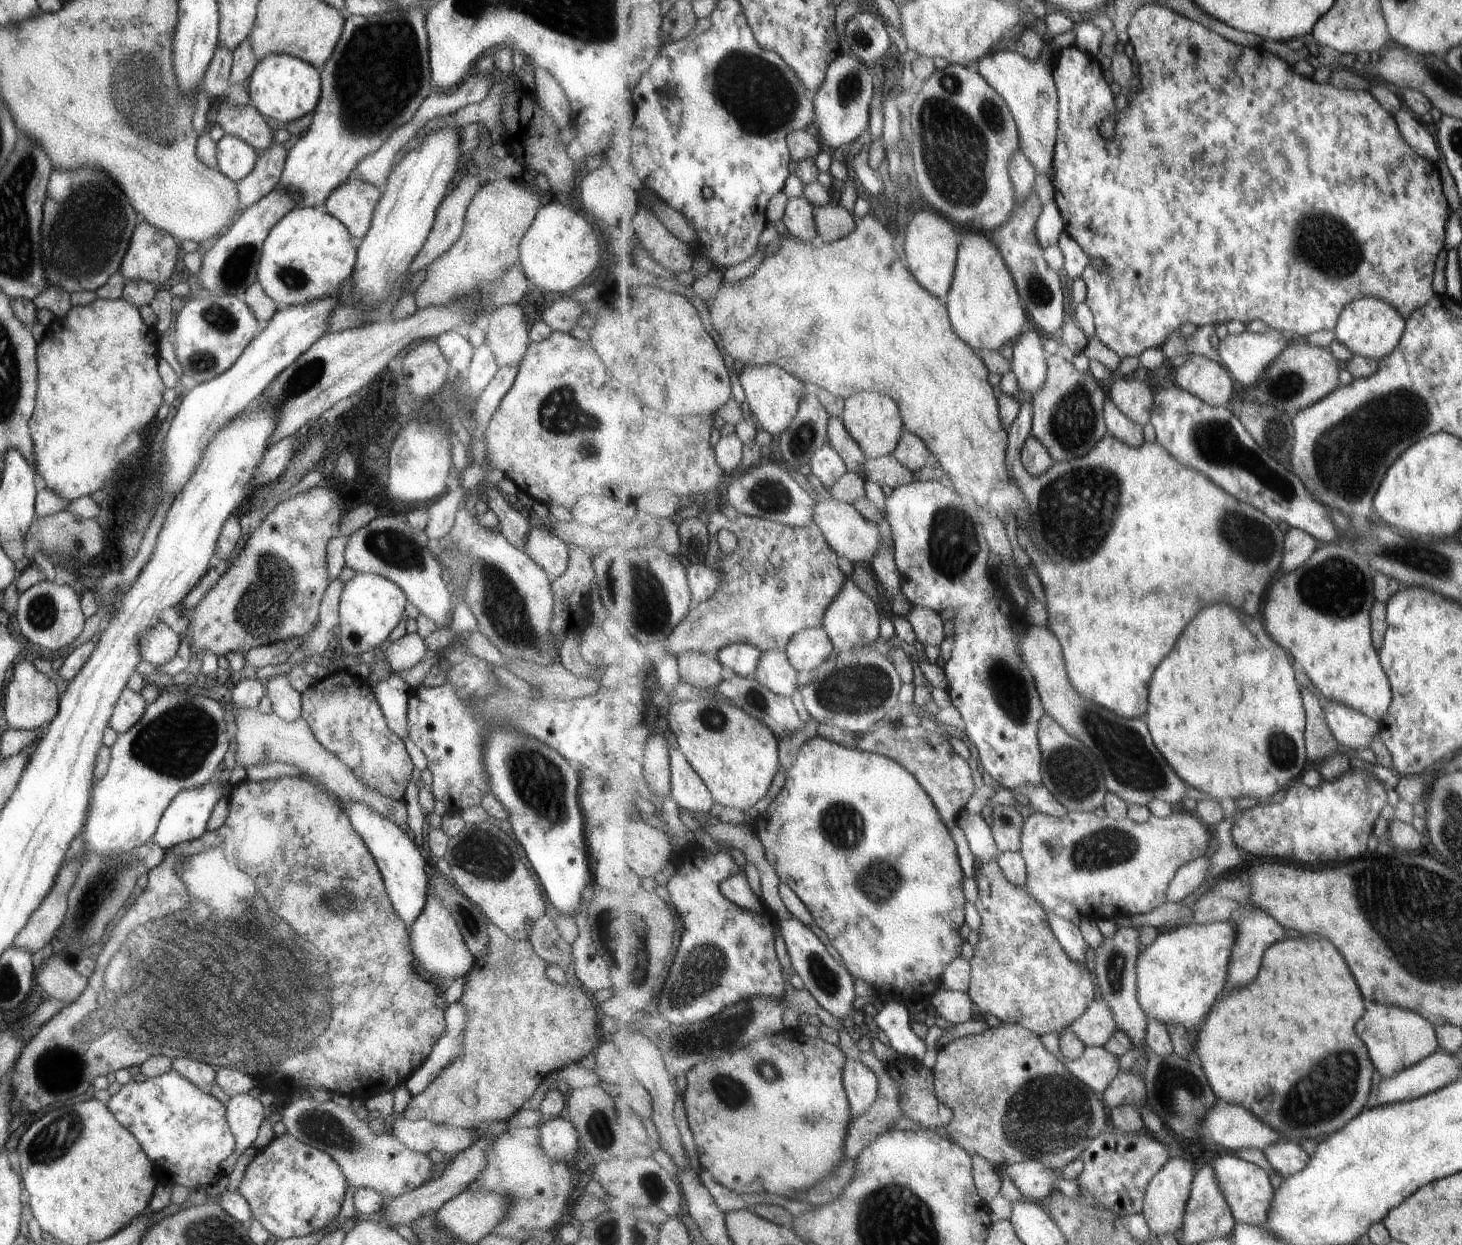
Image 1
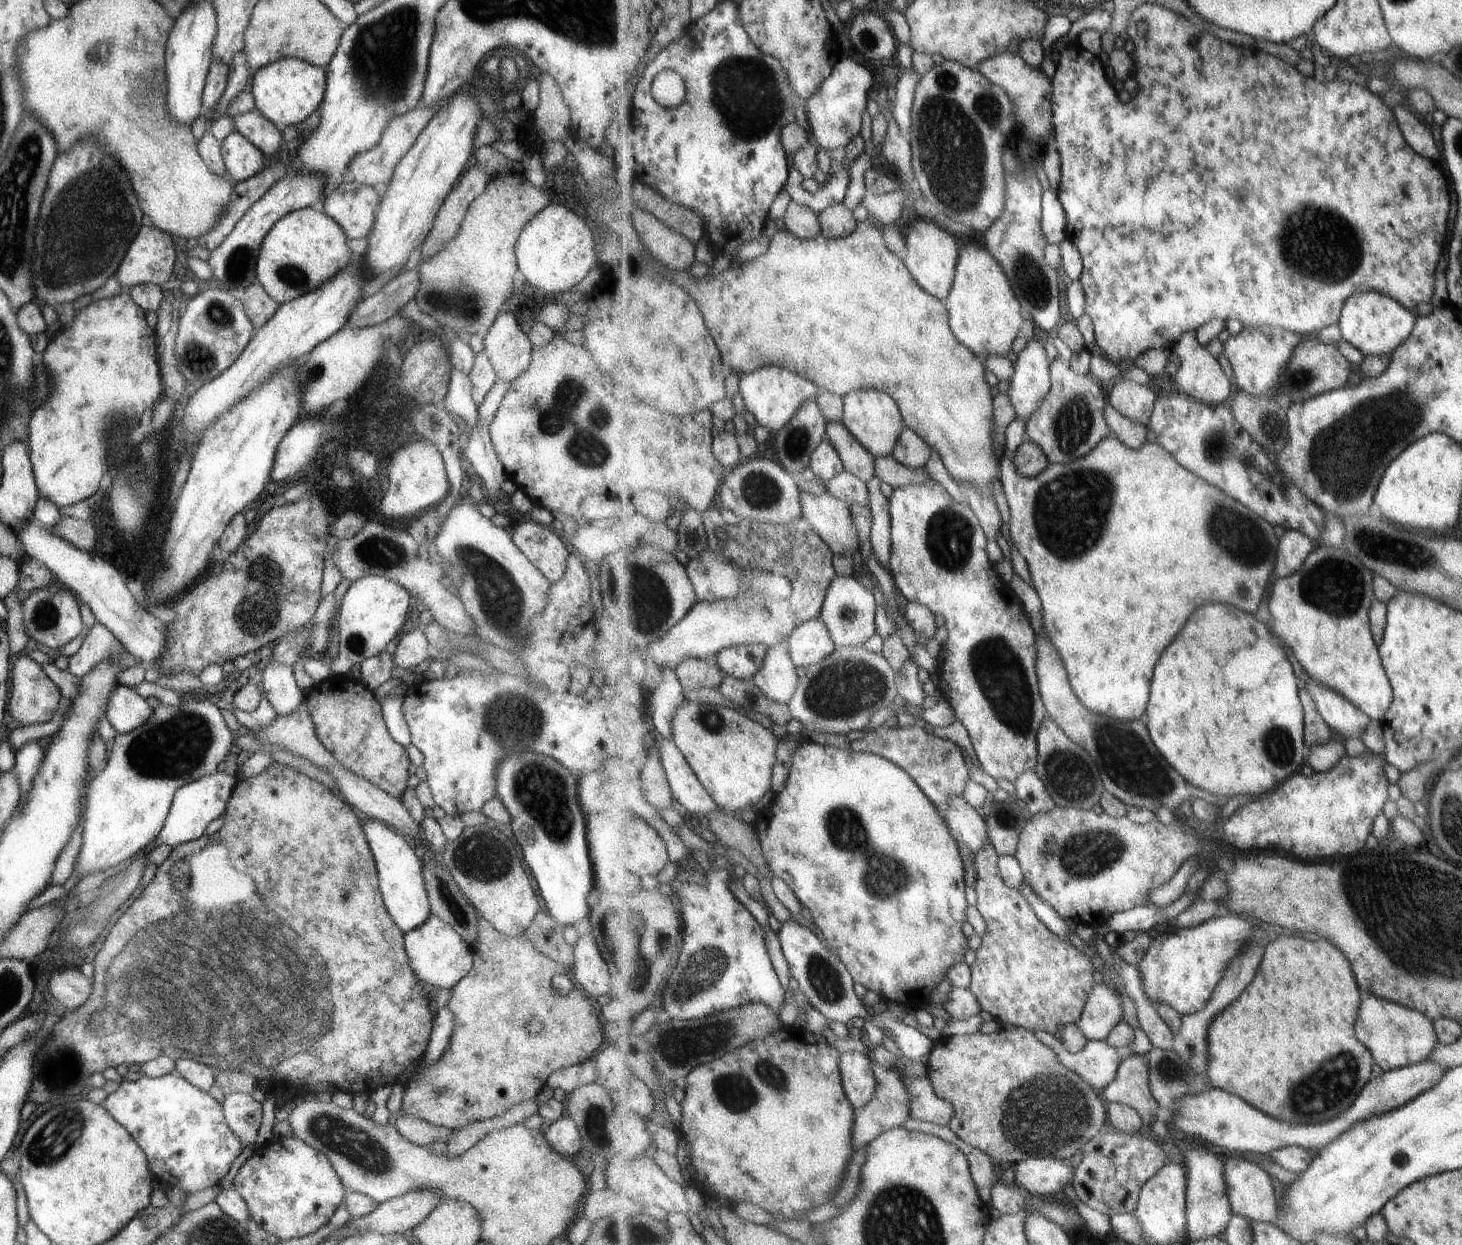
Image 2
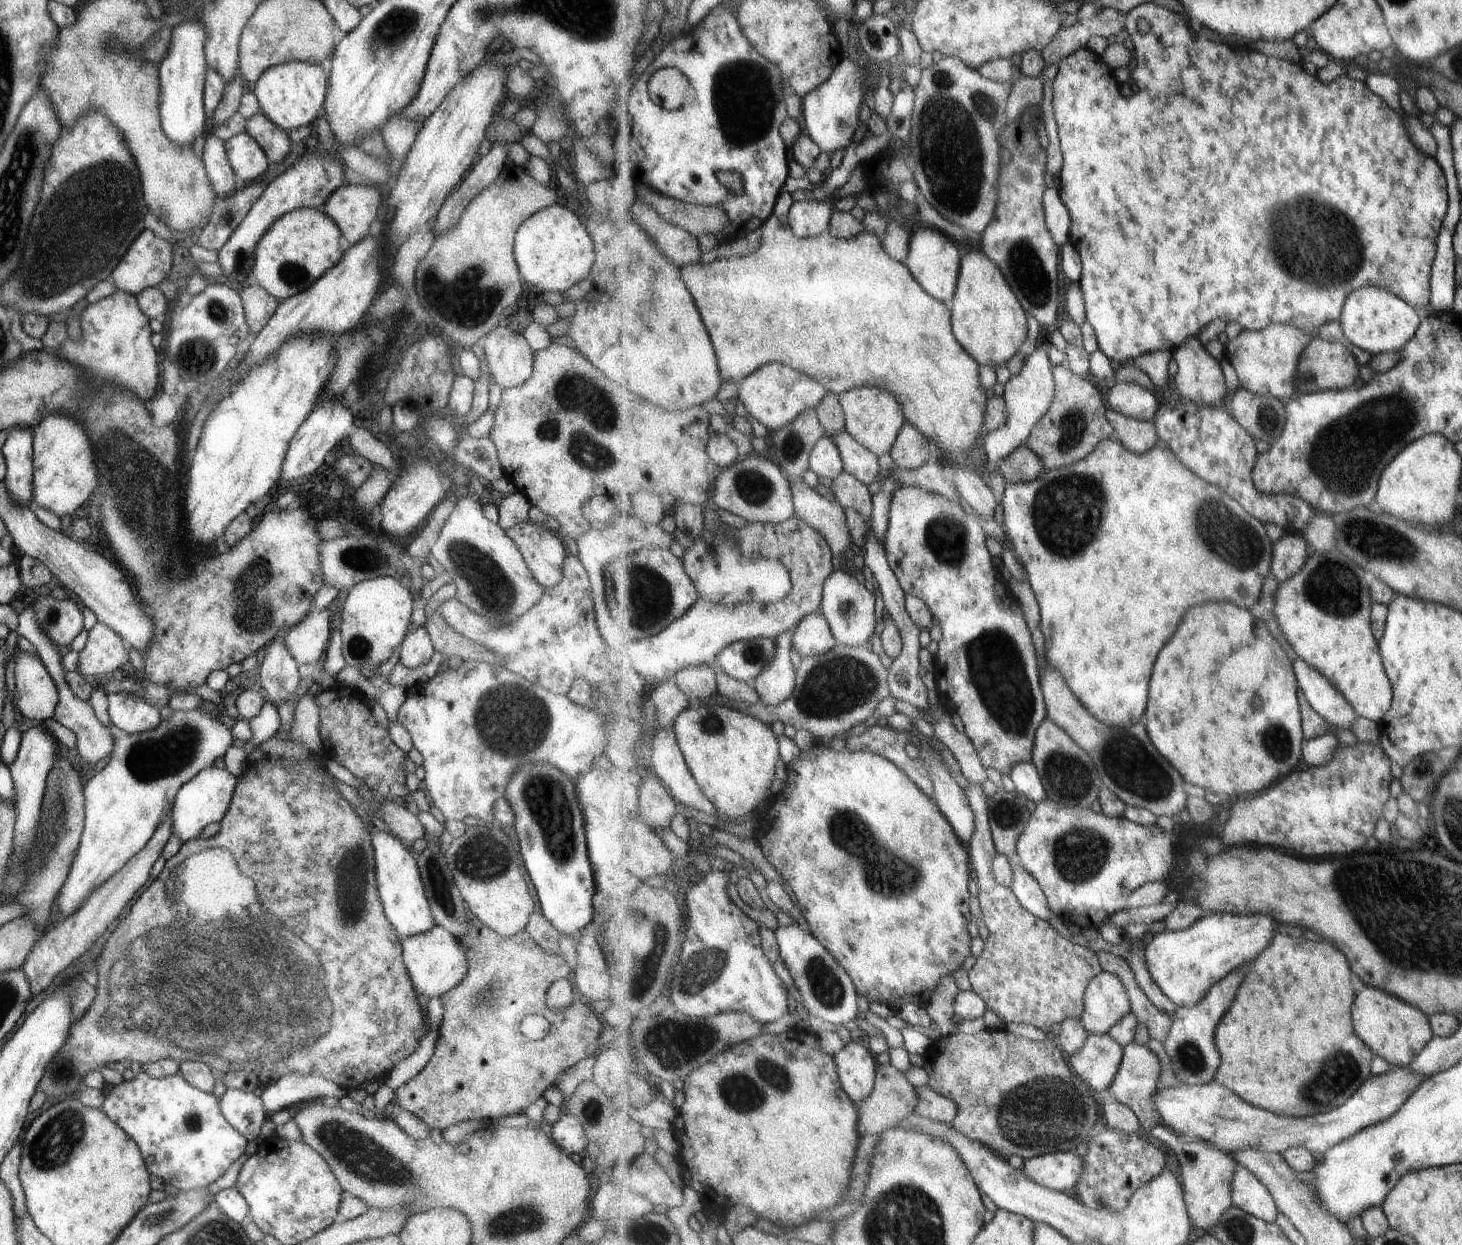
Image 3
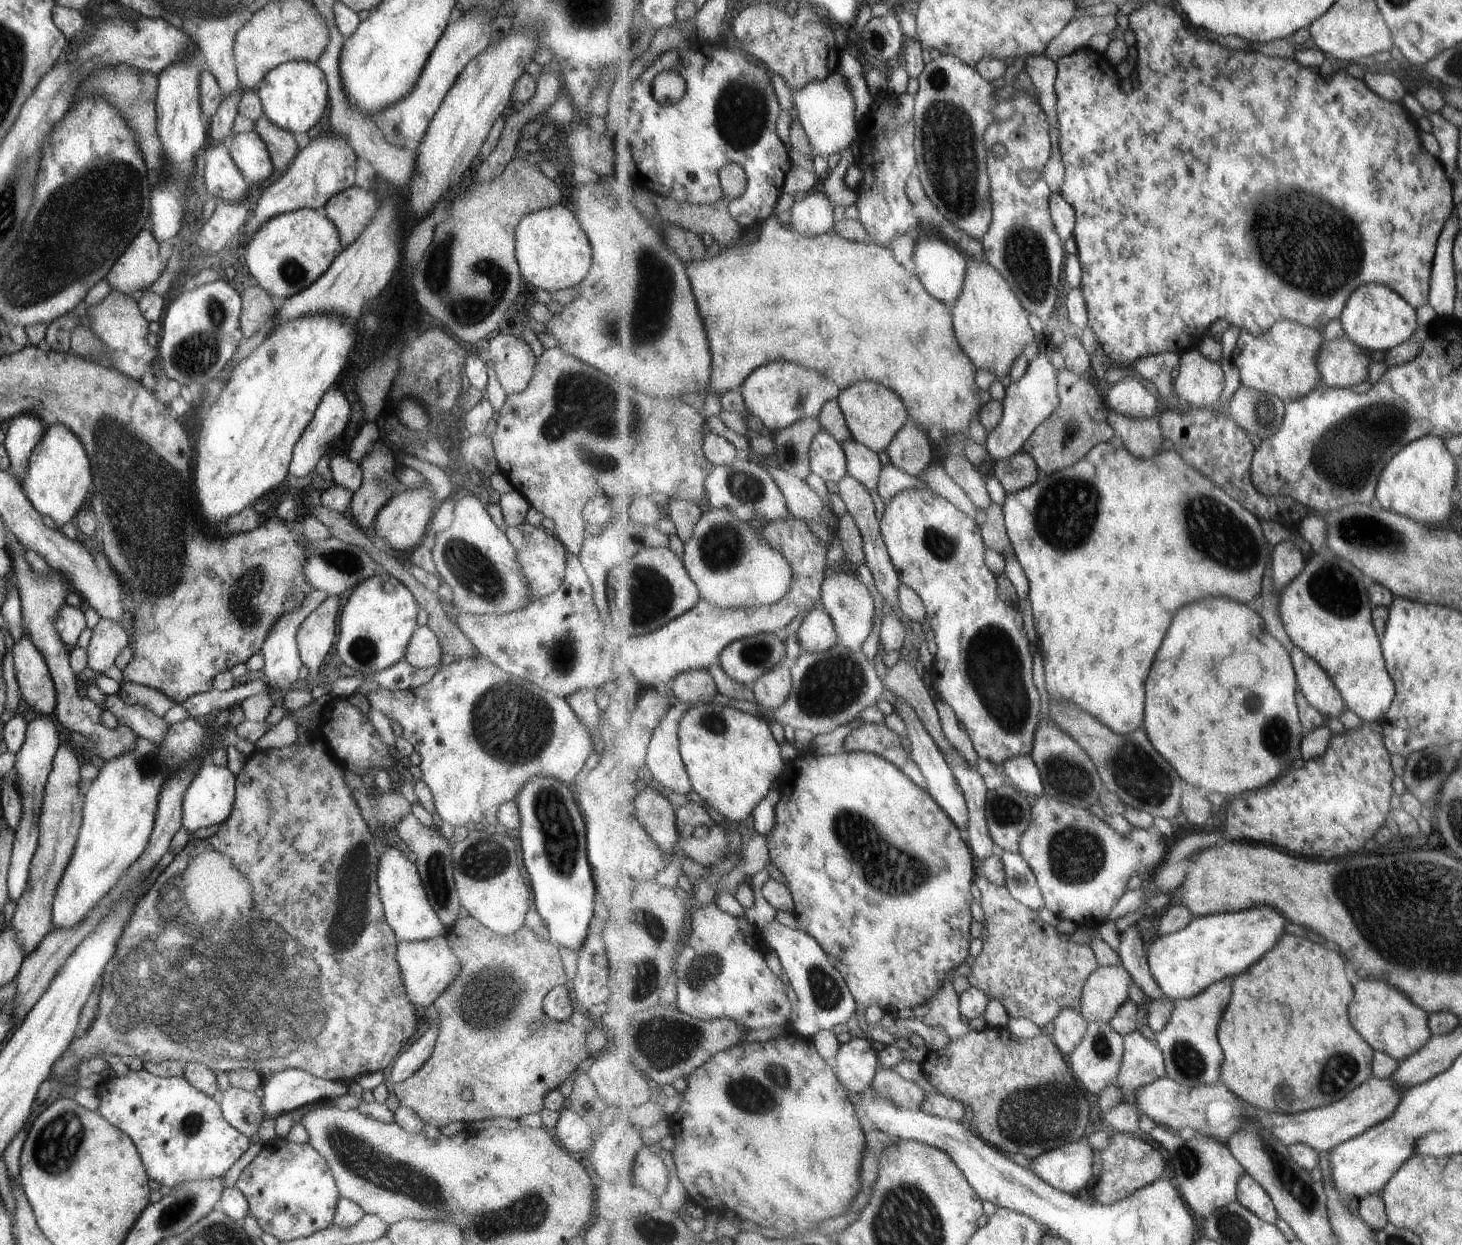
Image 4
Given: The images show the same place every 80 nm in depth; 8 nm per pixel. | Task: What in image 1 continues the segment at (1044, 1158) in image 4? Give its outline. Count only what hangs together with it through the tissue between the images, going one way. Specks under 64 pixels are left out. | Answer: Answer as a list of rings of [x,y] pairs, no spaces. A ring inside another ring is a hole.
[[[1029,1159],[1020,1163],[1004,1164],[998,1168],[1000,1179],[1009,1180],[1020,1192],[1023,1199],[1038,1202],[1047,1198],[1053,1189],[1051,1180],[1061,1176],[1061,1171],[1054,1171],[1040,1160]]]

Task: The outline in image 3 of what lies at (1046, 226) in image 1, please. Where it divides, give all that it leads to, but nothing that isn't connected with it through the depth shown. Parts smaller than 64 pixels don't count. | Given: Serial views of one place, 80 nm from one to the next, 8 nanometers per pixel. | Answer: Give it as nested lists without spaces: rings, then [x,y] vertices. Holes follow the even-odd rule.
[[[1050,188],[1043,194],[1043,206],[1046,208],[1048,229],[1052,232],[1053,240],[1062,247],[1071,242],[1072,218],[1070,210],[1064,205],[1059,190]]]

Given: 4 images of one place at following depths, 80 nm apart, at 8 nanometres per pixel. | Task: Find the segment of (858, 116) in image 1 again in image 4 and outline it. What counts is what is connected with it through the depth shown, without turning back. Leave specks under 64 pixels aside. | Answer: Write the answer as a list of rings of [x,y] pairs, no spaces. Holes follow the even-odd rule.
[[[835,72],[829,79],[807,84],[801,91],[792,91],[792,104],[792,111],[803,124],[816,155],[829,157],[840,154],[859,138],[860,128],[855,124],[855,97],[841,72]]]

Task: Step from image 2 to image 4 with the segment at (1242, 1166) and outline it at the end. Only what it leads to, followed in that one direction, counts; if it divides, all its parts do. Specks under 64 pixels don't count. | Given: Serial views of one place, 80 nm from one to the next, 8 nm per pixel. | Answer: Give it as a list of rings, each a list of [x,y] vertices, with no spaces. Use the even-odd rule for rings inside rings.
[[[1249,1173],[1240,1178],[1237,1190],[1237,1201],[1245,1208],[1271,1224],[1275,1224],[1279,1220],[1280,1215],[1272,1196],[1269,1196],[1264,1185]]]

